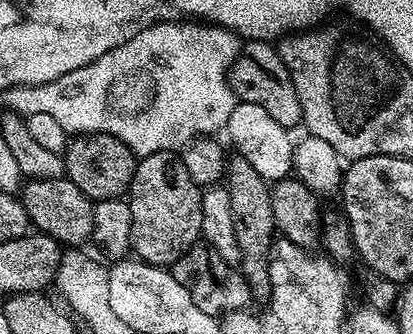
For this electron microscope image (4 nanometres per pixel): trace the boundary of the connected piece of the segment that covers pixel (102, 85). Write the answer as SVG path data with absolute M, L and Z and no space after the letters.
M195 19L160 21L157 25L151 25L138 31L138 35L134 35L134 39L106 51L106 55L94 59L94 63L90 63L86 67L78 67L78 71L70 71L66 75L46 83L42 87L42 93L48 100L46 112L54 115L54 119L58 119L58 123L62 123L62 127L69 135L105 133L106 135L114 135L114 139L122 139L122 143L126 143L126 147L130 147L130 151L135 153L137 158L145 157L151 153L171 153L183 150L184 146L190 144L194 138L219 134L219 129L221 132L227 126L230 111L234 111L234 107L238 103L237 95L232 90L232 84L228 81L228 70L232 68L234 59L240 53L241 44L241 38L231 29L226 29L222 25L201 23Z

